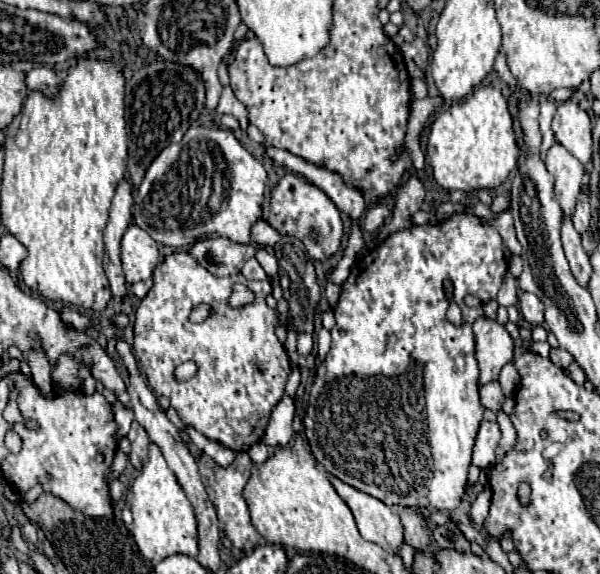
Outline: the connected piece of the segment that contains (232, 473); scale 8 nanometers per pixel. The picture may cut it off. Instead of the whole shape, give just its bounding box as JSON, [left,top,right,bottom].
[198,453,260,553]

